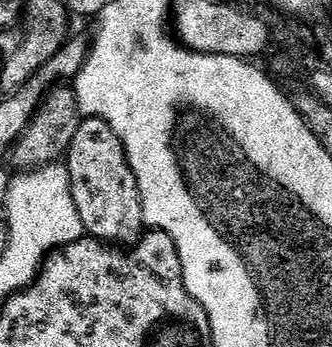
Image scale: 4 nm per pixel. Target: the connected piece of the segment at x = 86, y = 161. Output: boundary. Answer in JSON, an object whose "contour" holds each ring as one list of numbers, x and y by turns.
{"contour":[[85,118,77,125,74,137,69,143,69,151,64,157,63,165,69,171,67,175,67,196,72,200,73,208,77,212,77,218,82,229,85,228,94,240,104,240,106,244,114,246,132,246,137,243,146,227,141,209,141,195,137,189,137,179,131,170,129,160,125,156,125,147,121,140,107,126,107,122,96,118]]}

